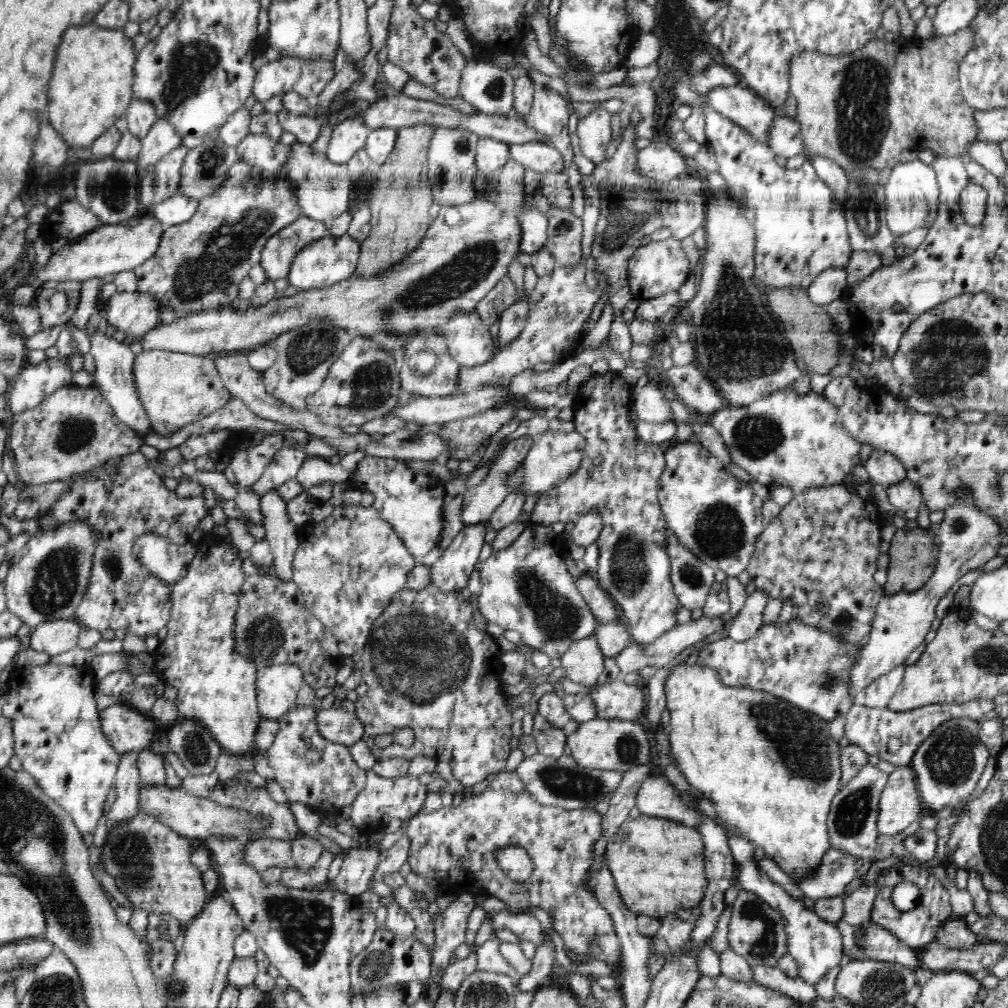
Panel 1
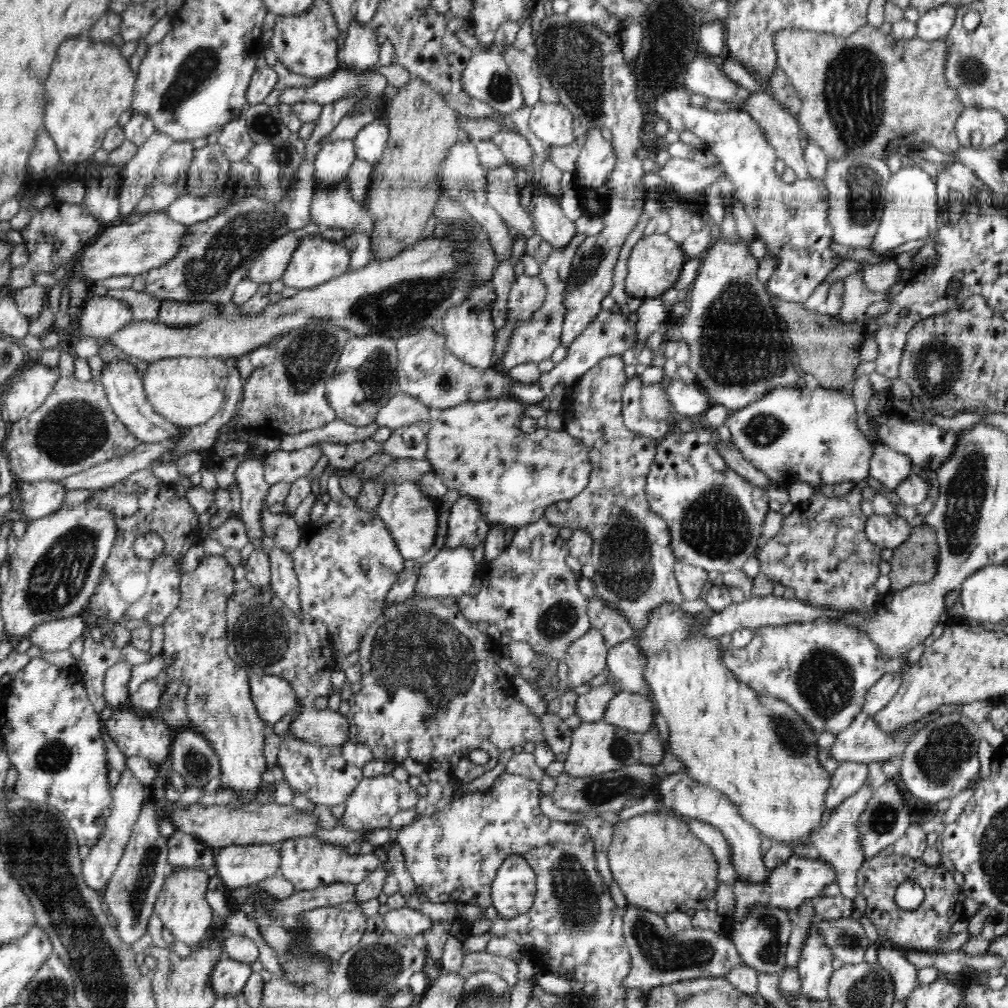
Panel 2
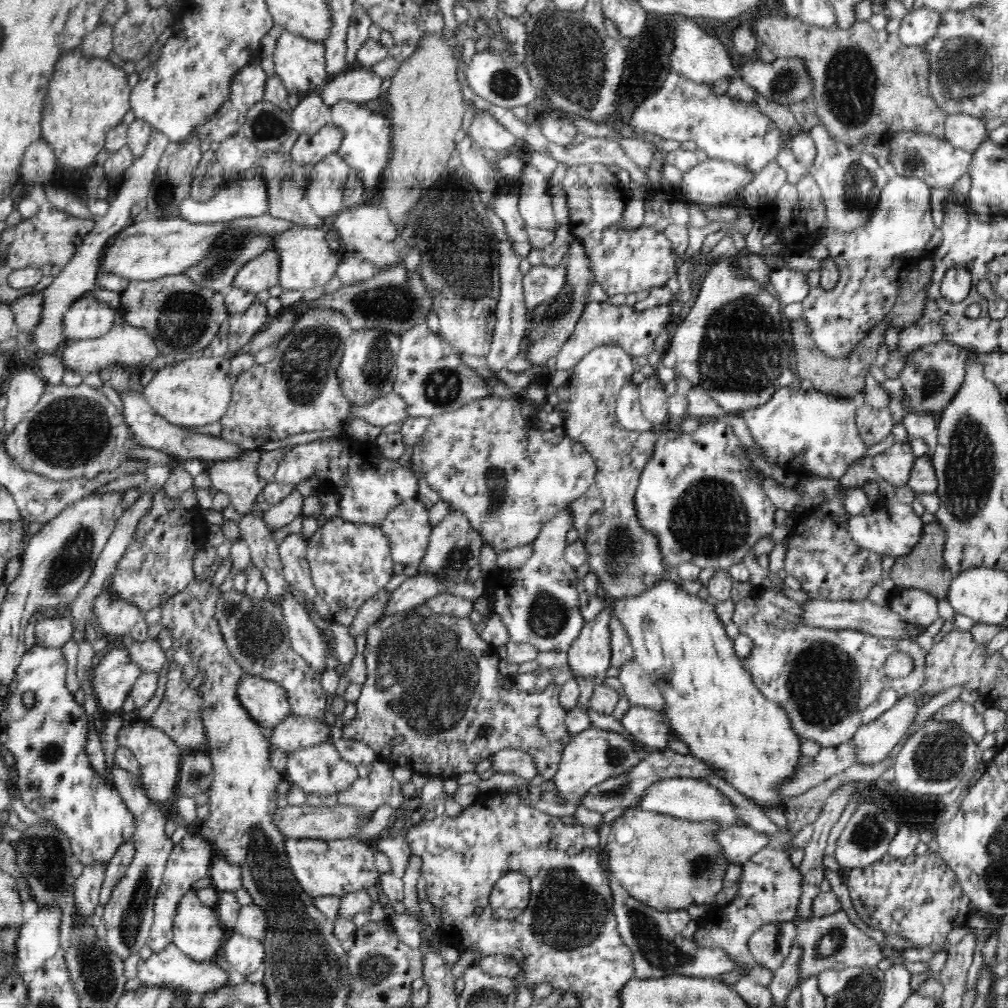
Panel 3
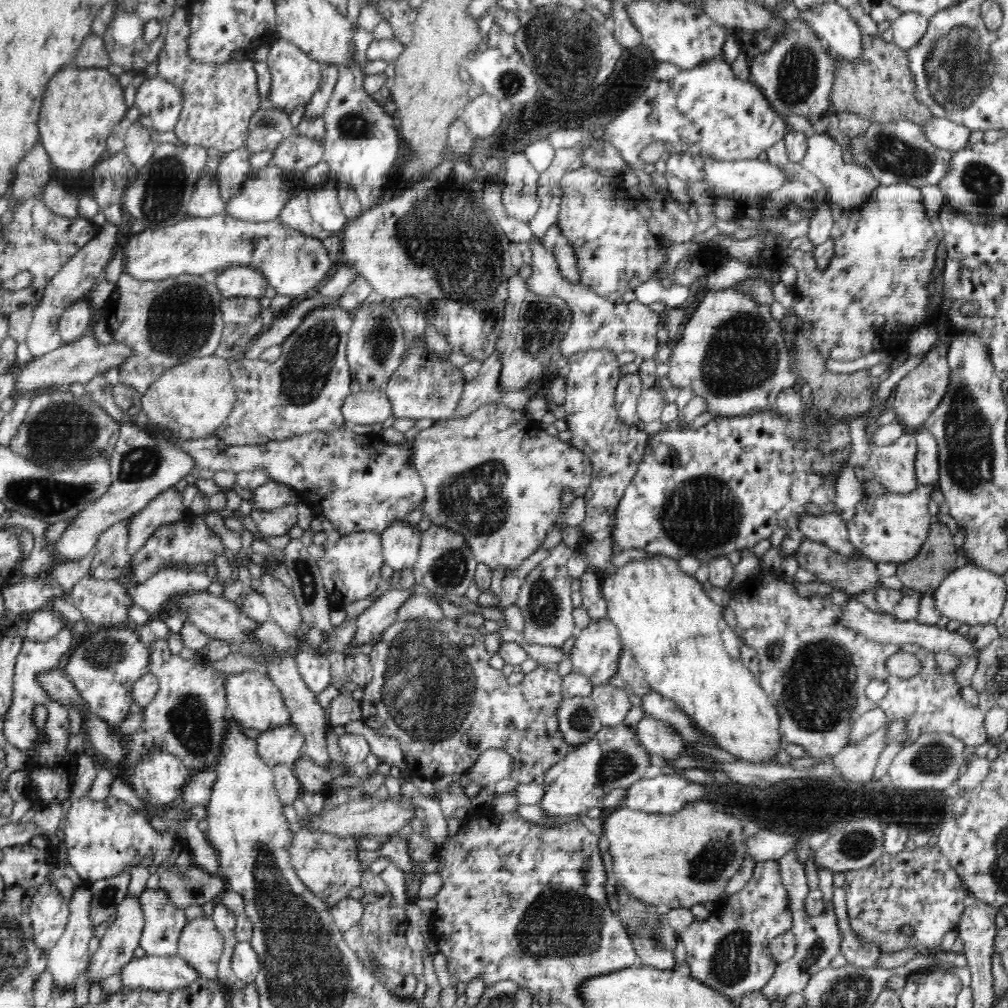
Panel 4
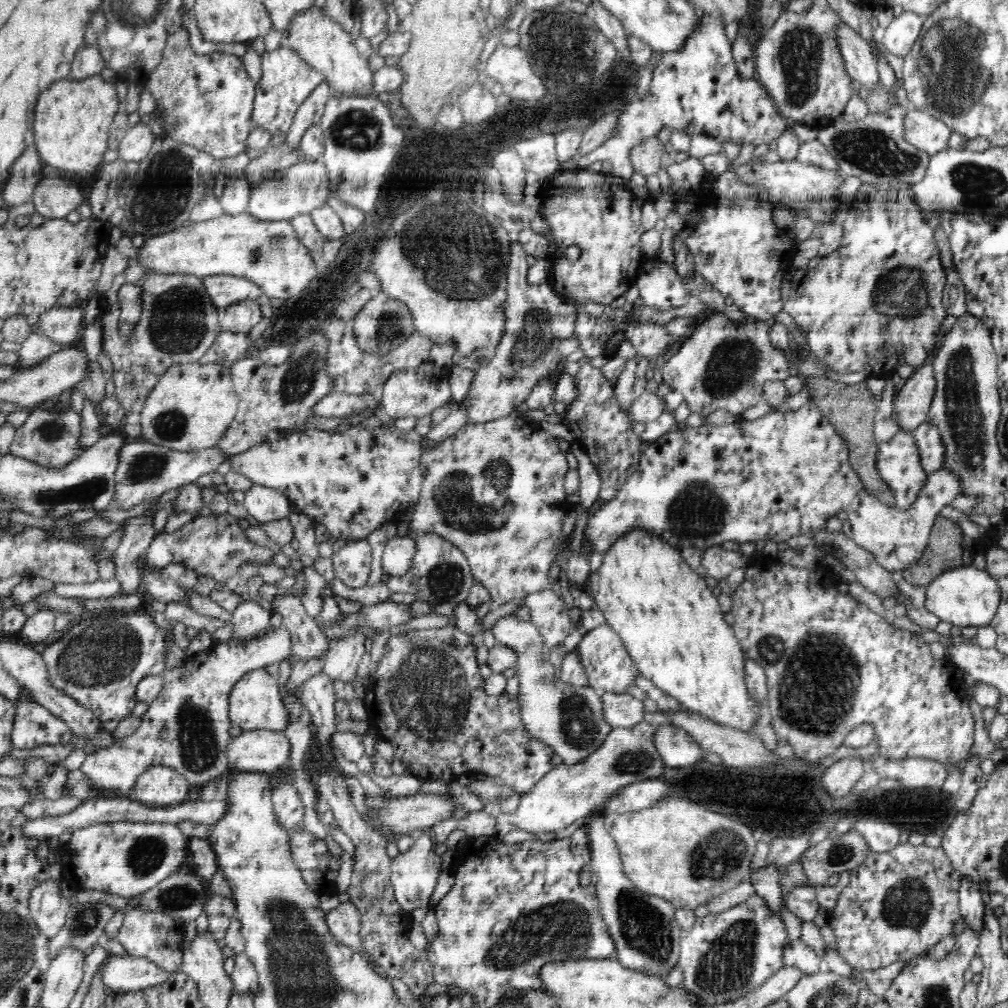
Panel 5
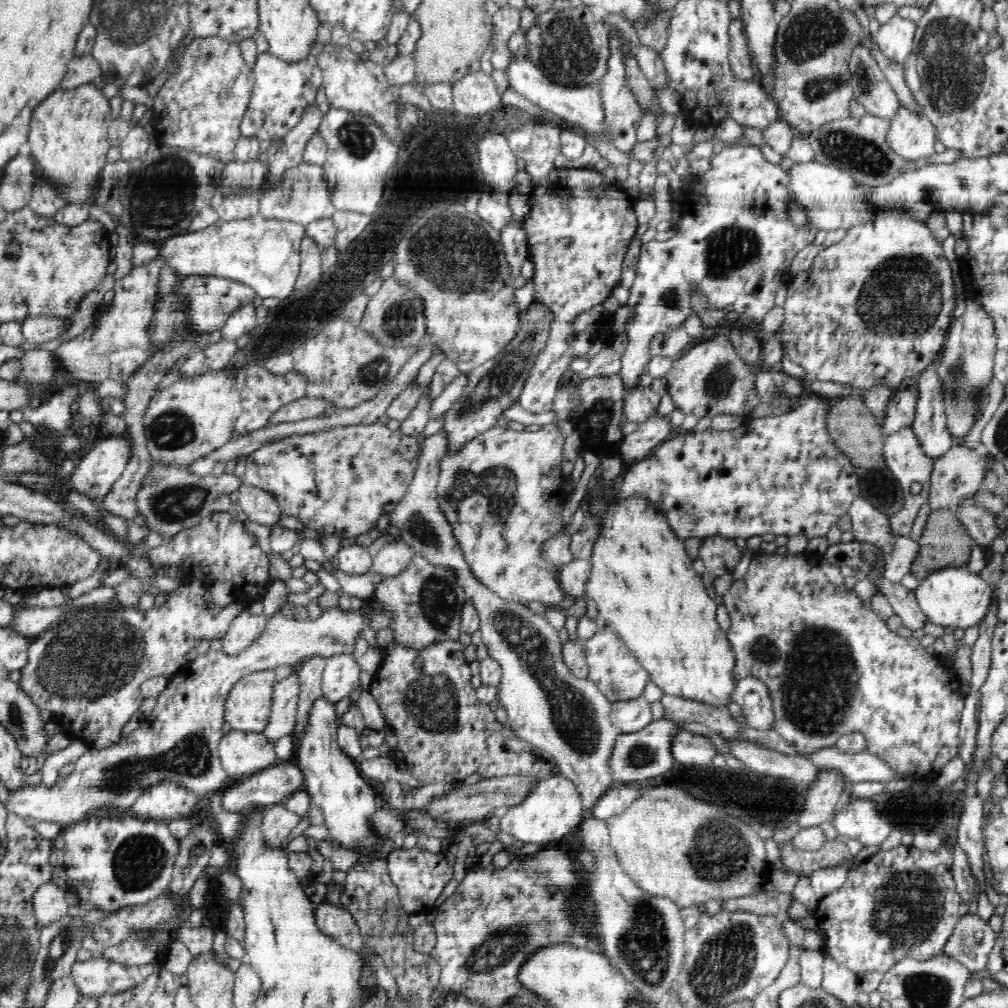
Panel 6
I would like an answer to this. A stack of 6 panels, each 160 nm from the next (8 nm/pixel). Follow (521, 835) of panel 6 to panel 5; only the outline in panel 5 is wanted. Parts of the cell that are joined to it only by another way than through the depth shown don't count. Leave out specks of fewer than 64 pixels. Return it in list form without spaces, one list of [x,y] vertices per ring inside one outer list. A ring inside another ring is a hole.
[[[646,721],[638,722],[636,726],[612,727],[598,750],[588,758],[574,766],[564,763],[556,766],[521,796],[513,814],[496,816],[496,838],[503,841],[503,837],[514,829],[534,835],[557,833],[574,824],[575,820],[602,811],[606,802],[621,788],[638,781],[661,778],[666,766],[654,747],[654,732],[656,726]]]

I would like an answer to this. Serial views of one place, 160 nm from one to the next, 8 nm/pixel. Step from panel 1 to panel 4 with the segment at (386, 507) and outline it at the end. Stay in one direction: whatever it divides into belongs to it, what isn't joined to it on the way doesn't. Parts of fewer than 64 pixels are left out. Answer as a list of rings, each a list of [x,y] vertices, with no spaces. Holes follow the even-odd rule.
[[[402,518],[393,522],[381,535],[384,566],[397,570],[412,569],[421,547],[421,531],[404,523]]]

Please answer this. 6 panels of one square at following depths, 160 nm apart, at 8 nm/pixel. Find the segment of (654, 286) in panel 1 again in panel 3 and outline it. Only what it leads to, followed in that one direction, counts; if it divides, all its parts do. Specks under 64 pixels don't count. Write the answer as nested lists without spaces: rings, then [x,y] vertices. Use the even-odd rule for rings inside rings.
[[[563,187],[567,194],[567,207],[569,208],[569,225],[572,234],[576,239],[581,240],[584,245],[585,253],[589,260],[589,269],[594,275],[595,281],[601,284],[604,292],[609,297],[615,294],[632,294],[632,292],[640,292],[641,290],[650,291],[654,286],[664,286],[666,281],[673,275],[677,274],[675,268],[675,258],[680,255],[677,246],[671,242],[668,232],[658,232],[654,226],[641,226],[637,229],[618,229],[620,226],[620,218],[624,212],[624,196],[618,190],[596,190],[596,188],[566,188]]]

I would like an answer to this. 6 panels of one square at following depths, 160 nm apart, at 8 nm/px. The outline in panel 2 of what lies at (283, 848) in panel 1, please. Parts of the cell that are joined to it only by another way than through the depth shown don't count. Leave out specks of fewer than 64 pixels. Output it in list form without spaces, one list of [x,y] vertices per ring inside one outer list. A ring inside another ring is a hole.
[[[280,845],[226,846],[215,858],[216,871],[228,891],[258,884],[280,870]]]

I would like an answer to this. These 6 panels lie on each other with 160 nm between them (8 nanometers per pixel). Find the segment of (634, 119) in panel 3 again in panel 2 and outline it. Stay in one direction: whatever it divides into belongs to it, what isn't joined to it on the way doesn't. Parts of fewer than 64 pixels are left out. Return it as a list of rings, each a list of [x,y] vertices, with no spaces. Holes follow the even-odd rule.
[[[684,84],[664,92],[656,99],[655,116],[666,120],[670,130],[674,132],[682,133],[687,130],[694,133],[708,146],[705,157],[718,163],[727,178],[732,181],[735,186],[735,198],[744,203],[744,210],[756,228],[756,238],[763,240],[768,252],[778,258],[779,264],[766,283],[767,291],[773,299],[806,302],[816,287],[832,272],[832,269],[844,260],[844,249],[841,249],[840,254],[837,255],[834,255],[830,249],[830,244],[834,242],[834,232],[828,218],[829,204],[826,185],[820,178],[814,176],[805,176],[805,180],[796,180],[791,185],[784,183],[775,171],[775,164],[778,161],[776,151],[770,146],[756,120],[742,110],[713,112],[705,107],[692,106],[690,95],[690,90]]]

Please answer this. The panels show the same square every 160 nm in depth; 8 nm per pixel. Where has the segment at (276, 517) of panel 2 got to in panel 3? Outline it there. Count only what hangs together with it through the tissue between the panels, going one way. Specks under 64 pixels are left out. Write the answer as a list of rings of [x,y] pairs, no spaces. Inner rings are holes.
[[[290,533],[278,545],[278,555],[283,565],[286,582],[293,584],[306,598],[307,606],[313,608],[316,589],[310,576],[310,565],[305,557],[306,547],[307,539],[302,537],[301,533]]]

